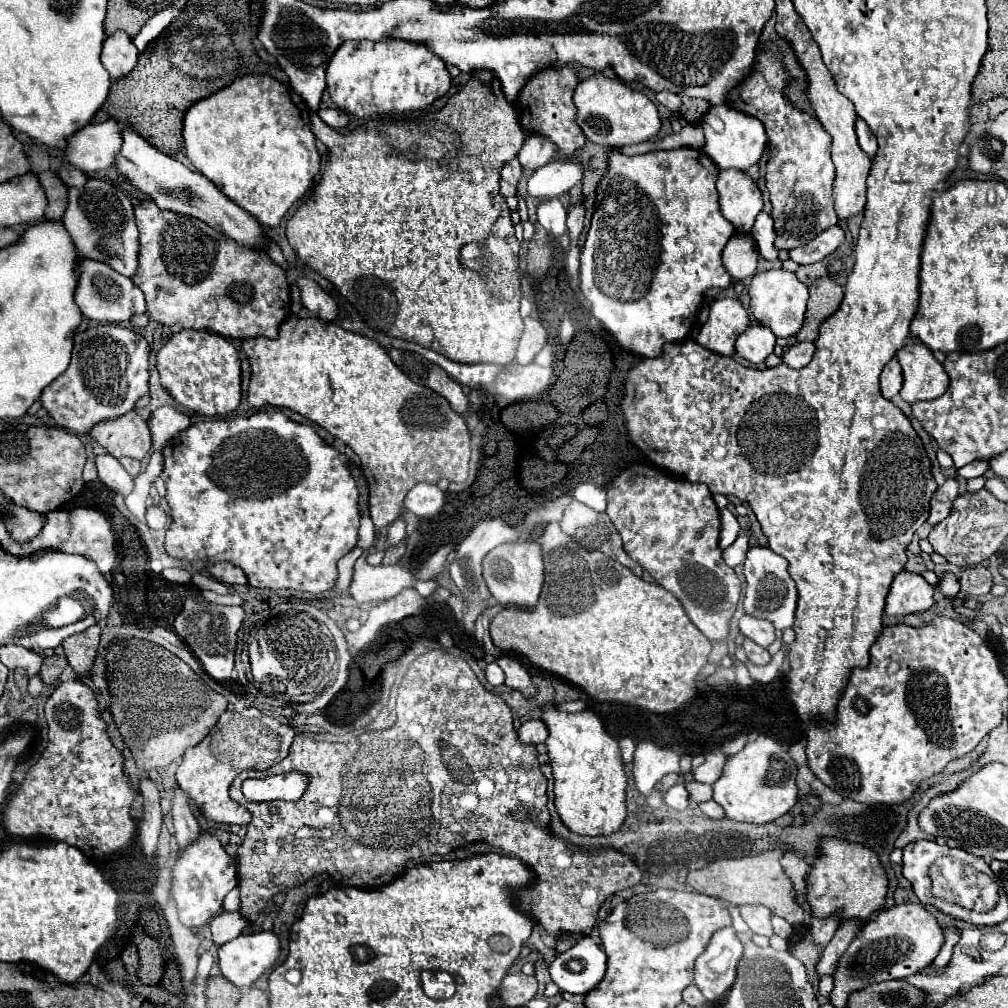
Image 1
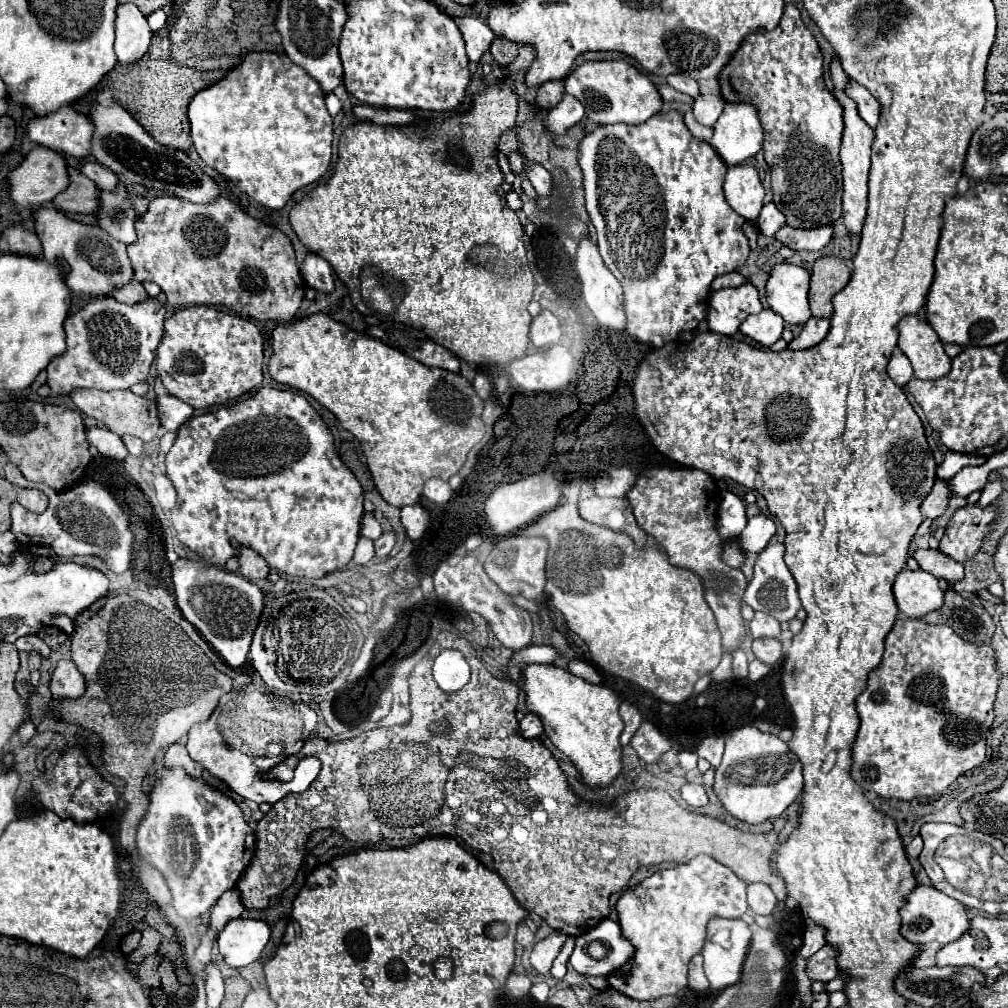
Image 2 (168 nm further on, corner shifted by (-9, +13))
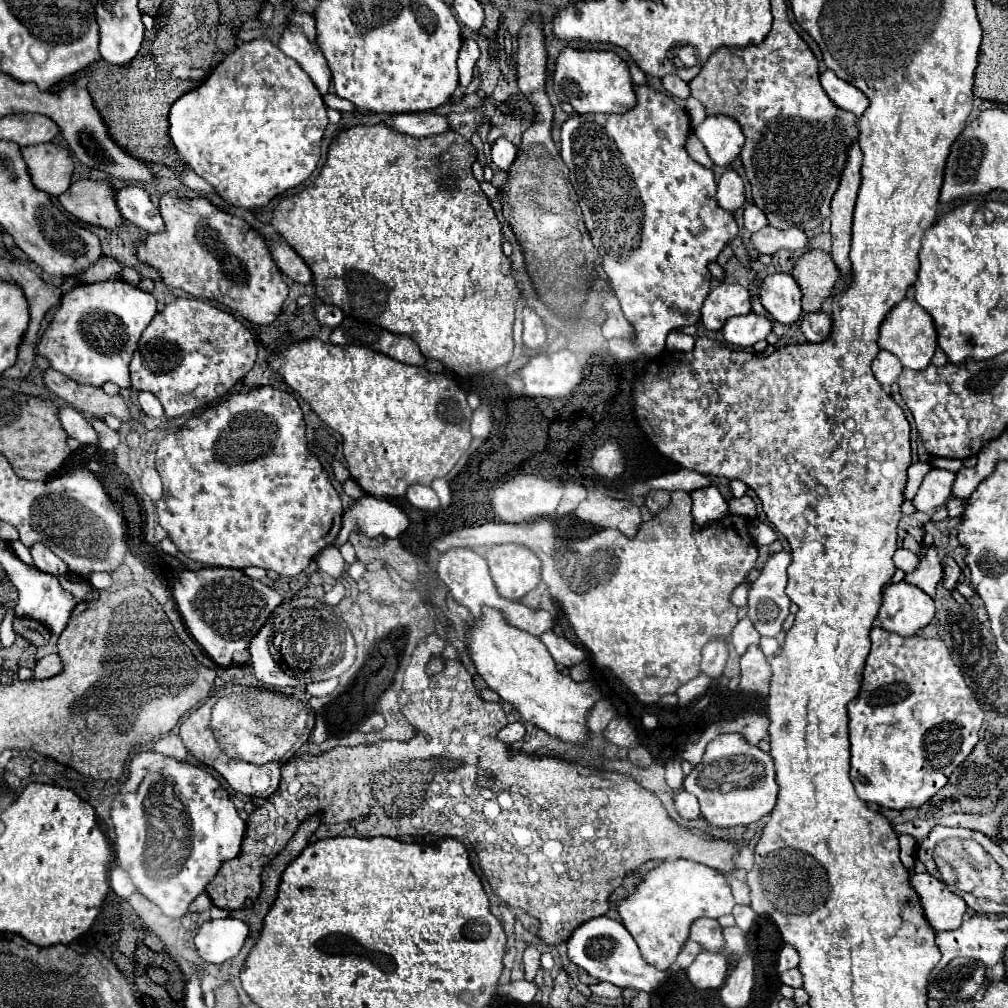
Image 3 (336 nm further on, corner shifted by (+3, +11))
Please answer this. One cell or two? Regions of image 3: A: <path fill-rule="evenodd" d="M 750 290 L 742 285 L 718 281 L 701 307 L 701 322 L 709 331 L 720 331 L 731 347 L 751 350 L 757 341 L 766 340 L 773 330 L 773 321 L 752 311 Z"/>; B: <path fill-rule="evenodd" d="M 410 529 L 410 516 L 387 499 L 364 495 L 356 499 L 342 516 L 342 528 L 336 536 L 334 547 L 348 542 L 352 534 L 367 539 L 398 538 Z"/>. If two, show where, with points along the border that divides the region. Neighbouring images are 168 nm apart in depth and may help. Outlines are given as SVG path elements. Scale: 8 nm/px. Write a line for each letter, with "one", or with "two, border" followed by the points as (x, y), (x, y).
A: two, border (752, 311), (743, 315), (730, 316), (719, 328), (720, 330)
B: one

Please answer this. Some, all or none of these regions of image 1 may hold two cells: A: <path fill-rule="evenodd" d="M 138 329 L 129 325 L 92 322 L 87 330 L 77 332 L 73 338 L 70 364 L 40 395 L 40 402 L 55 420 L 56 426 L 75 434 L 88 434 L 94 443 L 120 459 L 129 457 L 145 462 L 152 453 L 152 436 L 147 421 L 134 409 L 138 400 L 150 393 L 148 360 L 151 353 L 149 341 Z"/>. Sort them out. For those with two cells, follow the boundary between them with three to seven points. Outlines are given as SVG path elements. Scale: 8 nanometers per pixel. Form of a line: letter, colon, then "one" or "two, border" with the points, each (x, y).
A: two, border (133, 409), (116, 417), (97, 422), (88, 433)

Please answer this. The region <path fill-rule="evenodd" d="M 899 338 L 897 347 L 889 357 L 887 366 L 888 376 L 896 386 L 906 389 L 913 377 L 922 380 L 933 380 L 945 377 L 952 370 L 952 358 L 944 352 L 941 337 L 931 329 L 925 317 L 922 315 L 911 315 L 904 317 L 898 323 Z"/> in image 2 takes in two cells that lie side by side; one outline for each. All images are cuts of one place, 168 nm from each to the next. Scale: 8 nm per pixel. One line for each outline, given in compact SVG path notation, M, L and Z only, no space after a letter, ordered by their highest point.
M904 317L898 323L898 332L897 347L910 359L915 378L933 380L950 373L952 358L944 352L941 337L931 329L925 317Z
M899 347L894 348L894 352L892 352L892 355L889 357L887 372L896 386L903 389L906 389L908 382L914 377L910 359L904 355Z

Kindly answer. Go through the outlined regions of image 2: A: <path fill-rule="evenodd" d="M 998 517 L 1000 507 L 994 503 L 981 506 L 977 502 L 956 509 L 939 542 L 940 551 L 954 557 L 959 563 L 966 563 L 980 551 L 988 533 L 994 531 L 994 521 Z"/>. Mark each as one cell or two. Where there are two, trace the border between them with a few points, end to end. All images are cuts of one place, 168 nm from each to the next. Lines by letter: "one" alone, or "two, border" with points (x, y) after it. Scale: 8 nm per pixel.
A: one

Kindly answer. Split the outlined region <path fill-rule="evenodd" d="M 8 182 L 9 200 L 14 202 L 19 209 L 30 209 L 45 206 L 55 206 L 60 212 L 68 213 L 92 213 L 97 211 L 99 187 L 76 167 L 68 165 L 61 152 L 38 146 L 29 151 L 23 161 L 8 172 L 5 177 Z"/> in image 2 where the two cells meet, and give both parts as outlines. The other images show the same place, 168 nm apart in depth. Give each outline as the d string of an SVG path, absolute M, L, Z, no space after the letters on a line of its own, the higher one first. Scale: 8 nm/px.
M38 146L29 151L23 161L8 172L5 181L8 182L9 200L14 202L19 209L30 209L51 206L54 197L66 190L69 185L67 161L61 152L49 149L49 147Z
M72 165L67 166L69 185L61 191L53 200L53 206L60 212L68 213L92 213L97 211L99 187L88 177Z

